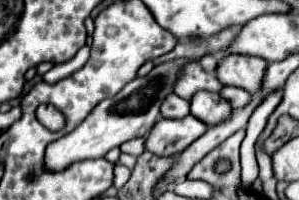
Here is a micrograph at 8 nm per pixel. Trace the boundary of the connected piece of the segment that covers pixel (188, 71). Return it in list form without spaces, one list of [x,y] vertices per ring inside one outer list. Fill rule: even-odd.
[[[192,62],[192,64],[184,64],[184,68],[180,70],[178,80],[174,82],[174,94],[178,94],[184,100],[190,100],[192,92],[198,92],[198,90],[218,92],[220,86],[222,84],[216,80],[214,74],[204,72],[198,62]]]

